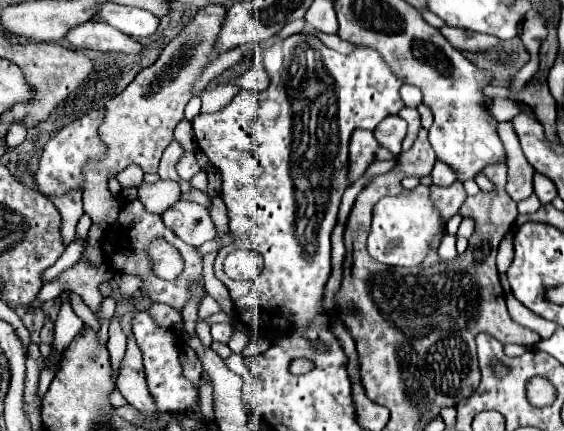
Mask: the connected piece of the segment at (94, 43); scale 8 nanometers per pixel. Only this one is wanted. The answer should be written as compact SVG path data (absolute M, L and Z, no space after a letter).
M96 20L70 28L70 32L66 34L66 40L70 42L72 48L78 48L78 50L100 50L100 52L114 50L124 54L136 54L140 50L140 44L136 40Z

